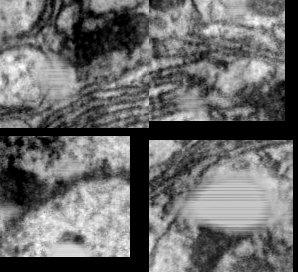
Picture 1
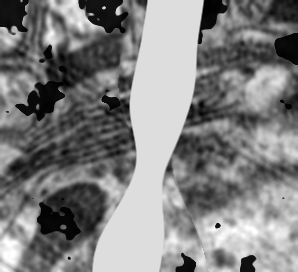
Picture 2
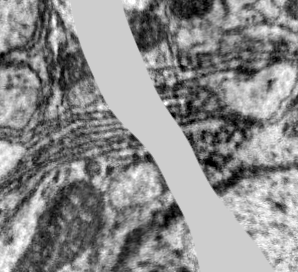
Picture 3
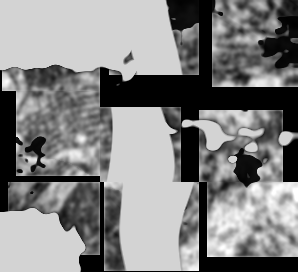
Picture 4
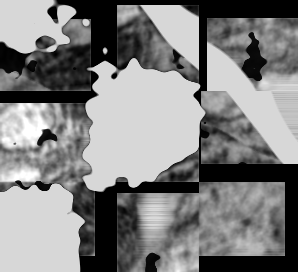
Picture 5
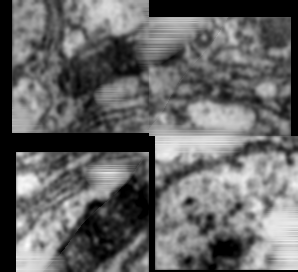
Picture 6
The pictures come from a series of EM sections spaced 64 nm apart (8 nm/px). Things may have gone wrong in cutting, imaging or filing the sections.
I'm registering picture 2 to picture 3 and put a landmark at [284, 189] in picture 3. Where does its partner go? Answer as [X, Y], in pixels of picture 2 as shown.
[286, 192]

